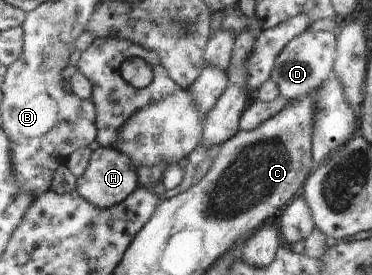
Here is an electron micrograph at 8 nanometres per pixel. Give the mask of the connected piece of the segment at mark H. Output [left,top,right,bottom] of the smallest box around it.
[77,147,139,208]

